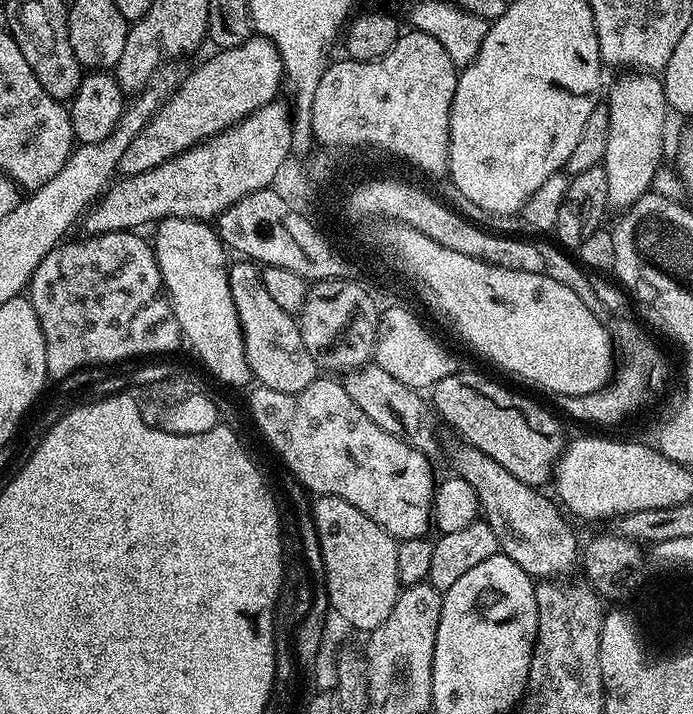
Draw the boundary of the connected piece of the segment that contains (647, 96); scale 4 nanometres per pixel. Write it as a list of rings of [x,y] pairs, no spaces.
[[[626,72],[626,75],[615,80],[606,94],[608,106],[608,124],[606,138],[606,154],[602,167],[606,174],[607,194],[609,203],[617,208],[625,208],[633,204],[642,193],[651,189],[656,170],[662,160],[664,148],[664,130],[666,116],[670,114],[668,103],[665,101],[663,81],[650,72]]]

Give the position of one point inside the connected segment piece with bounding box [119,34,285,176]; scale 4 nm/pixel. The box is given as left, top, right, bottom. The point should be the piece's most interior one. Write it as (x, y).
(234, 82)

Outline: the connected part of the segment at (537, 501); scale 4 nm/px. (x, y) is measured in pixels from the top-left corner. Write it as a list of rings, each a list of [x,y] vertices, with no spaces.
[[[457,442],[458,444],[454,445],[452,448],[452,464],[455,471],[462,478],[466,478],[466,482],[470,482],[470,486],[474,486],[474,494],[478,494],[478,502],[480,503],[480,510],[482,513],[482,519],[485,520],[486,523],[490,526],[490,530],[494,530],[494,534],[498,538],[498,542],[500,543],[500,552],[503,555],[510,557],[514,562],[518,562],[518,566],[522,566],[522,570],[526,570],[529,576],[533,578],[554,578],[558,572],[566,572],[568,571],[572,563],[577,563],[578,560],[578,544],[576,548],[576,536],[572,533],[572,528],[568,525],[569,517],[565,515],[562,511],[561,505],[557,503],[555,499],[551,495],[543,496],[543,491],[540,488],[532,488],[526,482],[522,482],[518,478],[514,478],[514,474],[510,474],[510,470],[506,470],[506,466],[498,466],[498,462],[494,462],[494,458],[490,458],[490,454],[482,454],[482,450],[478,450],[472,444],[468,444],[465,442]]]

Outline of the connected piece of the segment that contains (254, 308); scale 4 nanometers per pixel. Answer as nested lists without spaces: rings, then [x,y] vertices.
[[[244,258],[239,262],[241,264],[233,263],[229,267],[228,277],[234,306],[238,310],[240,325],[244,331],[244,348],[248,352],[248,365],[255,383],[262,388],[282,390],[282,394],[296,394],[306,390],[306,386],[310,386],[318,378],[318,365],[314,362],[314,358],[310,358],[310,349],[306,346],[306,342],[302,342],[297,317],[291,312],[282,310],[282,306],[278,306],[278,302],[270,299],[266,286],[262,286],[260,268],[253,261]]]

